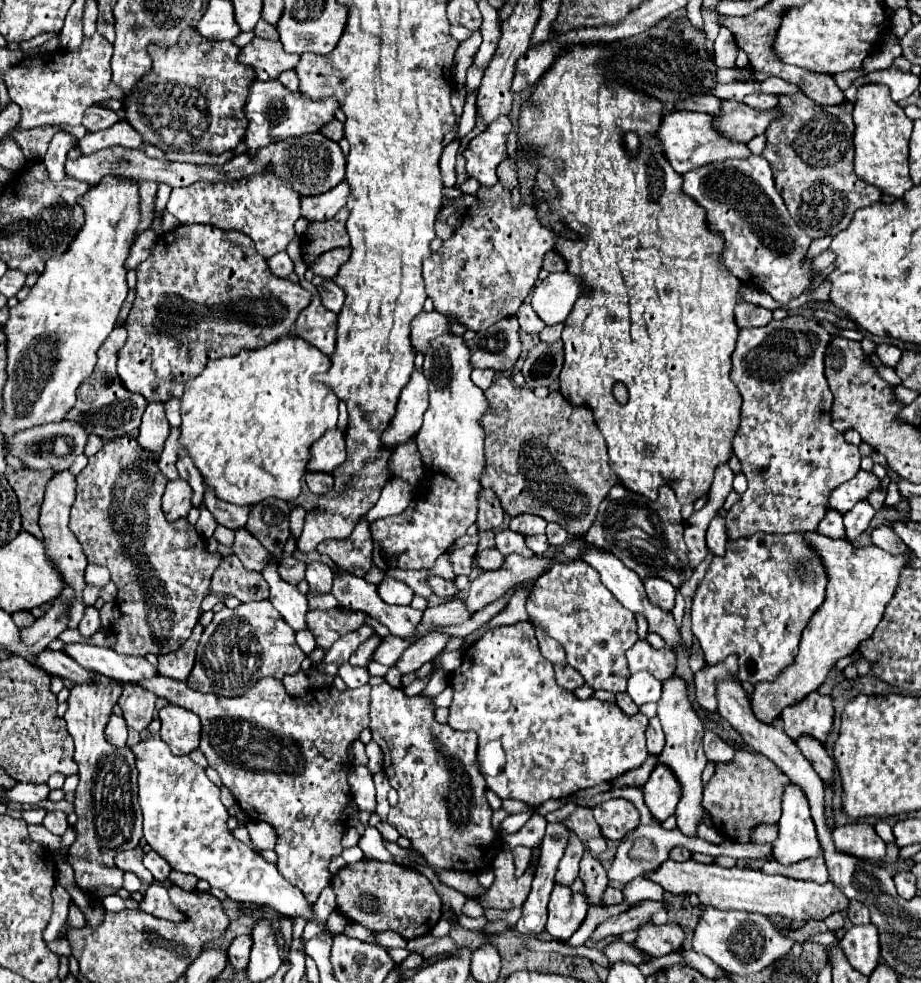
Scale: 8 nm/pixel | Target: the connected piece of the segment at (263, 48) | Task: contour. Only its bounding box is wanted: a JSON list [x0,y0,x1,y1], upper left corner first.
[238,37,300,81]

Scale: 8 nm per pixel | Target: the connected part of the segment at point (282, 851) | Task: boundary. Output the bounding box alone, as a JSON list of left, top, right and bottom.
[140,677,370,903]

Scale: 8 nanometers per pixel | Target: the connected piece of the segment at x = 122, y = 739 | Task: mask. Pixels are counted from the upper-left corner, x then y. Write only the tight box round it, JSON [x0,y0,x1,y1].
[106,715,128,747]

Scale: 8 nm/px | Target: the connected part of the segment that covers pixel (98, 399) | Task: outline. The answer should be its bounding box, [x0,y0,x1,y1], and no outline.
[64,323,148,439]

